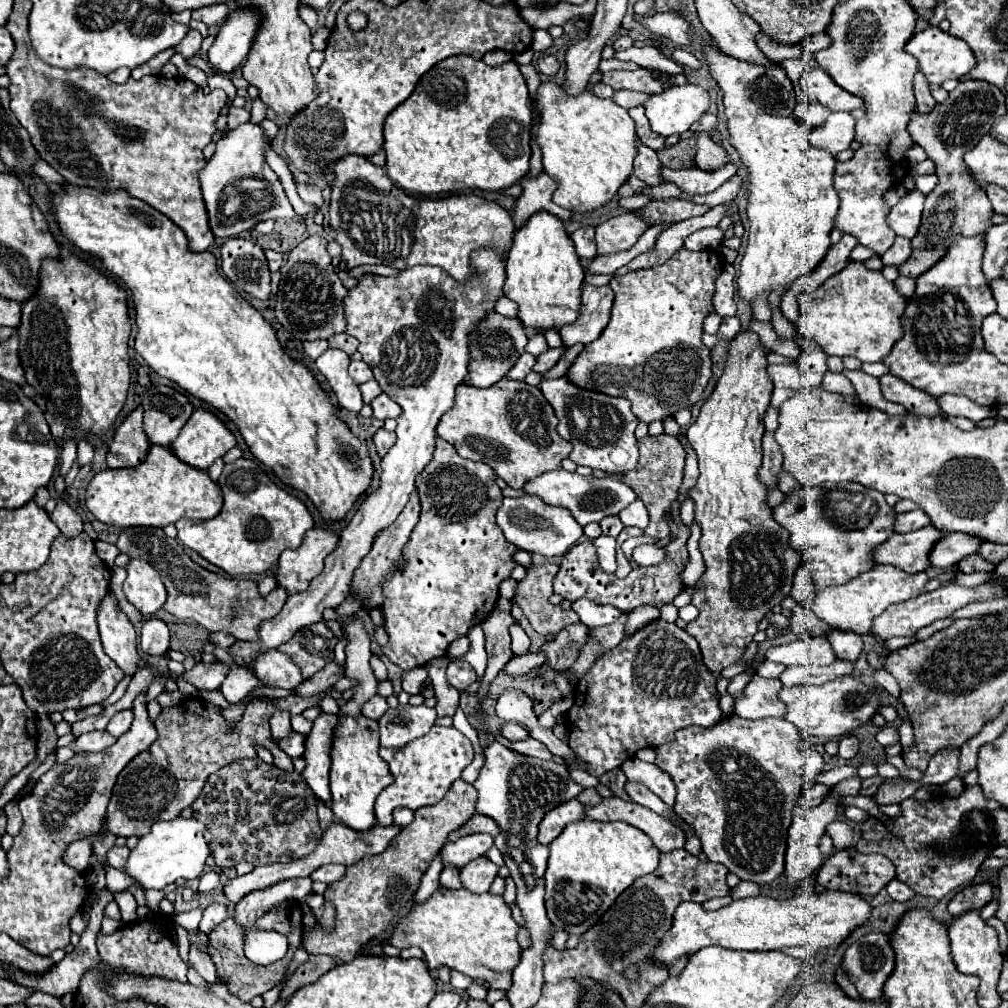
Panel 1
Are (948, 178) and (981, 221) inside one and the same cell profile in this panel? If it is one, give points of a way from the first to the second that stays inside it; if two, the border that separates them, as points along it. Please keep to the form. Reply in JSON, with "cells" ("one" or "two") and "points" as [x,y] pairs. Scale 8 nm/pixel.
{"cells":"one","points":[[959,203]]}

